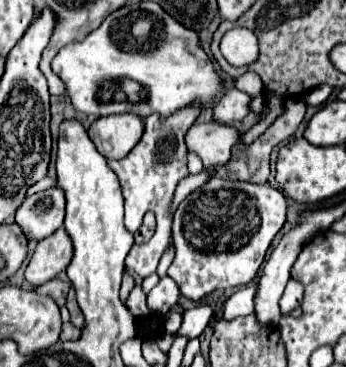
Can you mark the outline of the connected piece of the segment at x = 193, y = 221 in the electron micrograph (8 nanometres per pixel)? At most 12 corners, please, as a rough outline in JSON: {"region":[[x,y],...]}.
{"region":[[212,178],[174,212],[192,302],[246,286],[286,224],[274,186]]}

